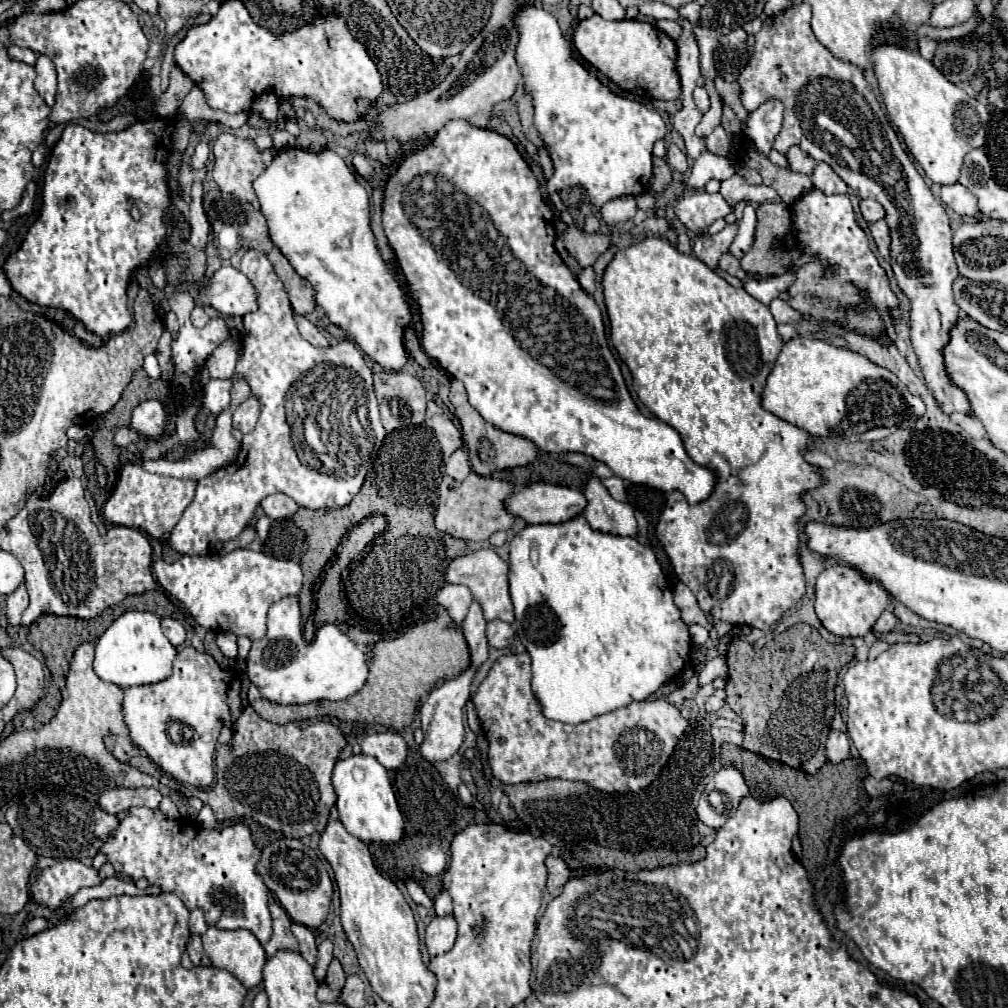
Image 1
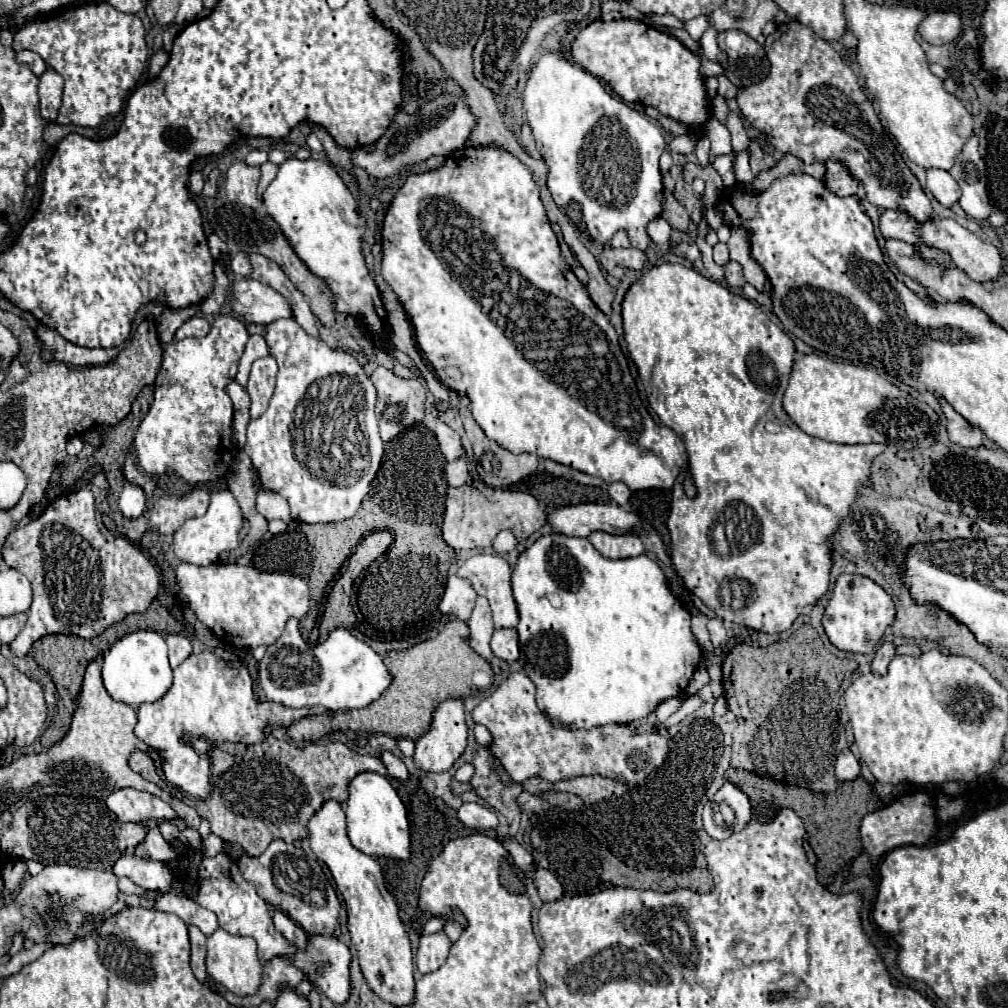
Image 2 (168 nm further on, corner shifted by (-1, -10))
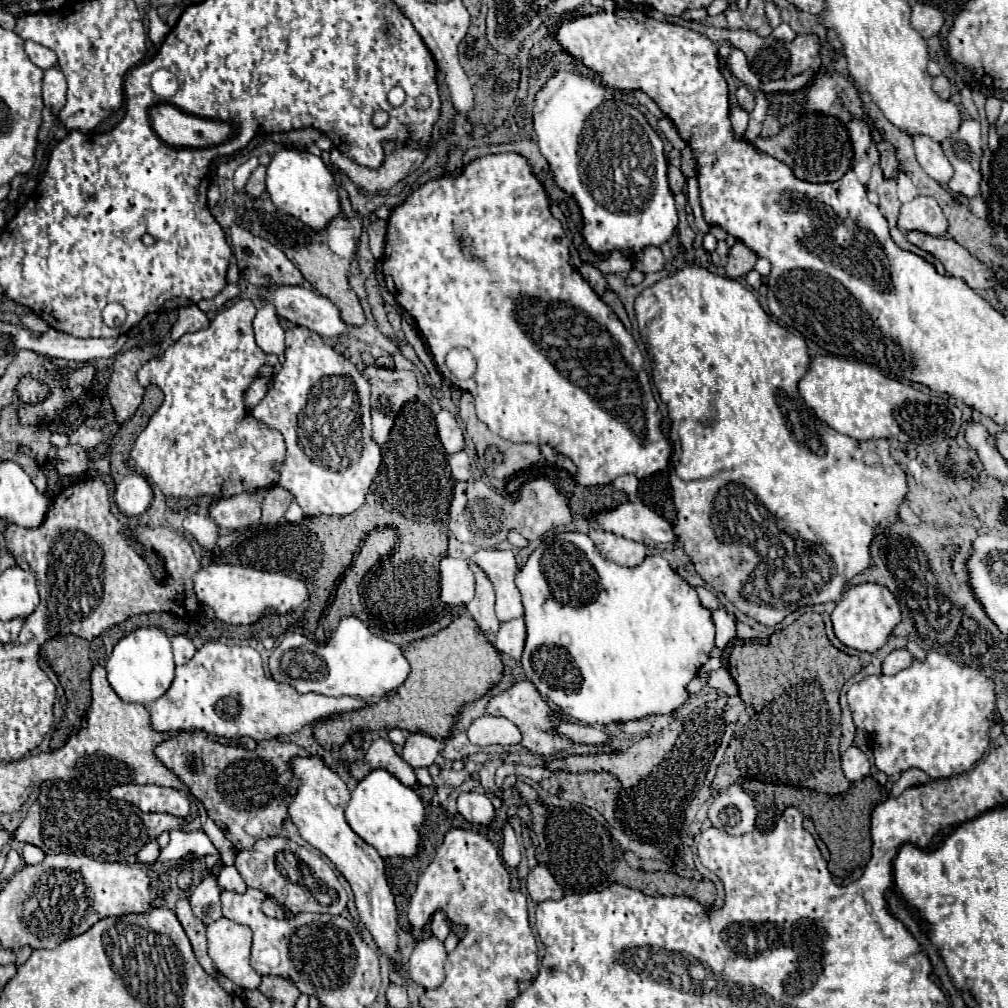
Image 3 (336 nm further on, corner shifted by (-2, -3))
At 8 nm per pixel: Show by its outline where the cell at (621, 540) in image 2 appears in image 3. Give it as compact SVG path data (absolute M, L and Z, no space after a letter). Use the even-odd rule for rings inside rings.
M592 528L588 532L588 536L592 538L596 548L608 560L612 560L612 562L616 562L620 566L626 566L626 568L636 568L650 554L650 550L642 542L634 542L634 540L622 538L618 534L600 530L600 528Z

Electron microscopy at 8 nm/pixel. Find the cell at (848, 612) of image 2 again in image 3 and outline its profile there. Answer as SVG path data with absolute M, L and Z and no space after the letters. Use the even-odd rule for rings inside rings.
M860 584L850 586L842 594L840 602L832 612L832 624L838 640L850 648L862 652L876 652L882 648L892 634L892 630L900 624L900 606L894 594L880 584Z

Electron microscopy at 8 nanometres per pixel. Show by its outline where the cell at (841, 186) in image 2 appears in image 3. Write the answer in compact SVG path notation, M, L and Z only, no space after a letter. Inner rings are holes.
M854 118L848 128L850 128L850 140L854 140L854 164L856 164L860 160L860 156L864 152L868 152L872 136L870 136L866 118Z

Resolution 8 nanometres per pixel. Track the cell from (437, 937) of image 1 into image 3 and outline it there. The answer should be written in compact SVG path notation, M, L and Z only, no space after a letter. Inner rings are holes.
M432 936L420 940L408 960L408 974L410 978L426 990L434 990L444 982L444 962L446 950L444 944Z

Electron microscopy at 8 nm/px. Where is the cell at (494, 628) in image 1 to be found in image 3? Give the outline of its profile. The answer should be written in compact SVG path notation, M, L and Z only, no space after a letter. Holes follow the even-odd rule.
M516 618L516 620L500 624L498 634L494 636L494 646L498 648L498 652L508 654L514 660L520 660L524 650L524 640L526 640L524 618Z

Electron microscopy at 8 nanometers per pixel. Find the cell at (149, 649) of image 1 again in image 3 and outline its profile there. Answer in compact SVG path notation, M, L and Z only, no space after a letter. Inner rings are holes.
M138 628L114 646L114 652L106 662L106 670L110 686L124 702L136 702L150 708L152 702L158 700L174 680L170 638L160 628Z

